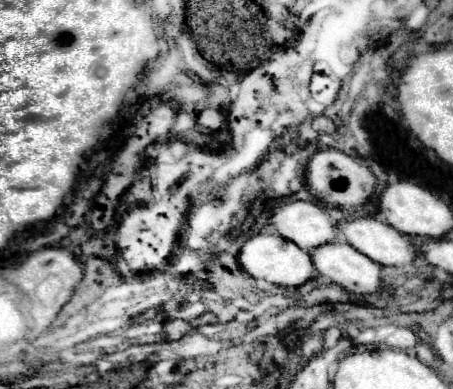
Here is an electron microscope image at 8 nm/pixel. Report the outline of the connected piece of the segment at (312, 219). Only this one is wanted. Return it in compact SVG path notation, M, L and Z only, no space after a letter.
M292 201L272 211L270 223L278 235L294 241L304 251L312 251L326 243L338 241L338 227L330 215L308 201Z

